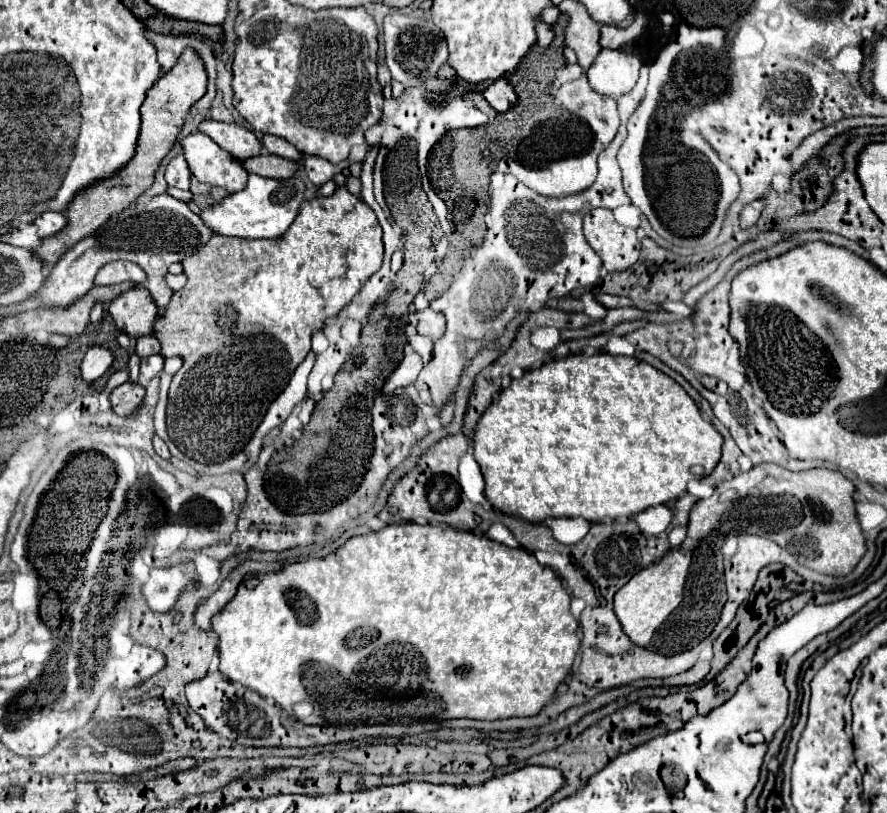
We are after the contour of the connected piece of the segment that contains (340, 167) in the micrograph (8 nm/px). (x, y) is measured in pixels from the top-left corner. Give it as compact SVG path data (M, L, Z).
M306 155L304 157L304 169L308 173L308 179L316 185L322 187L326 181L330 181L334 175L342 173L346 167L350 167L350 159L342 161L342 163L330 163L322 157L314 157L314 155Z

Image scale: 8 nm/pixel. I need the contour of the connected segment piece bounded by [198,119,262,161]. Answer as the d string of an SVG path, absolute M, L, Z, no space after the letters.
M206 119L200 123L198 129L202 133L206 131L206 135L210 135L222 149L226 149L228 153L232 153L236 159L242 161L256 157L262 149L256 135L238 123L220 123L220 121Z

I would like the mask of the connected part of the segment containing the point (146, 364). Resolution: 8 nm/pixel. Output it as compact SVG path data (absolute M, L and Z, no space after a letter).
M150 355L140 361L140 385L146 387L152 377L156 377L164 367L164 357L162 355Z

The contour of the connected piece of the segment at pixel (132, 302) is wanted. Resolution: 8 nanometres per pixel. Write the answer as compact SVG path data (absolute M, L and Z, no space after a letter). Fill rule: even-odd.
M134 287L116 297L108 307L114 325L128 337L150 335L156 321L156 305L146 287Z

